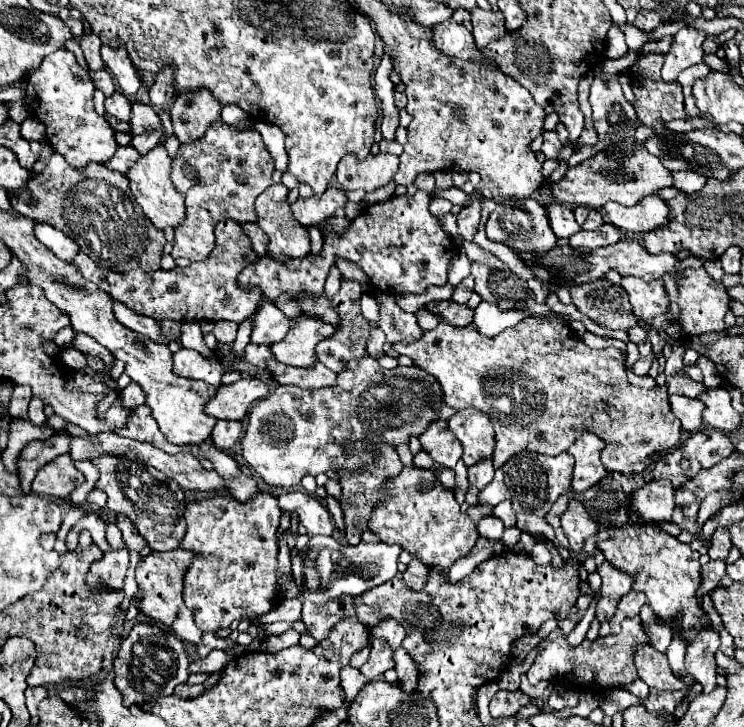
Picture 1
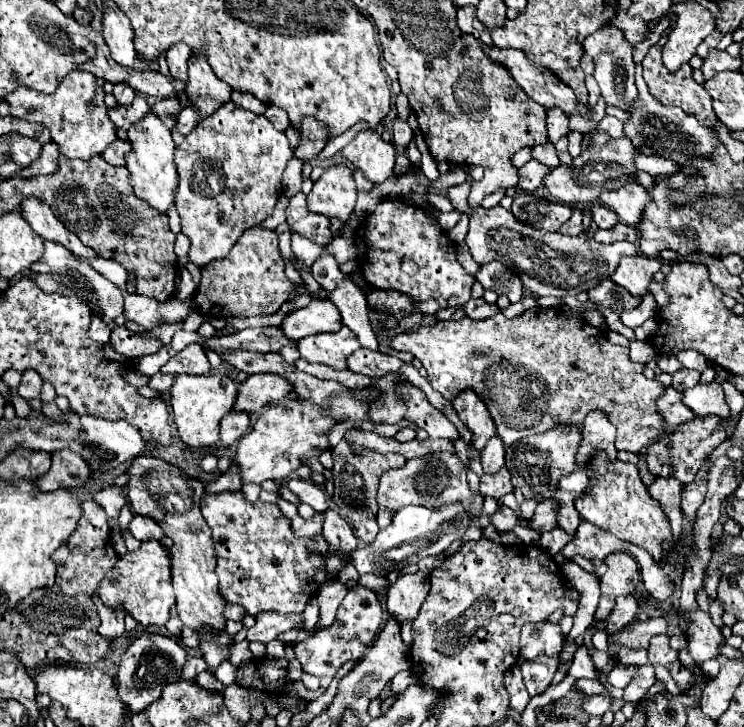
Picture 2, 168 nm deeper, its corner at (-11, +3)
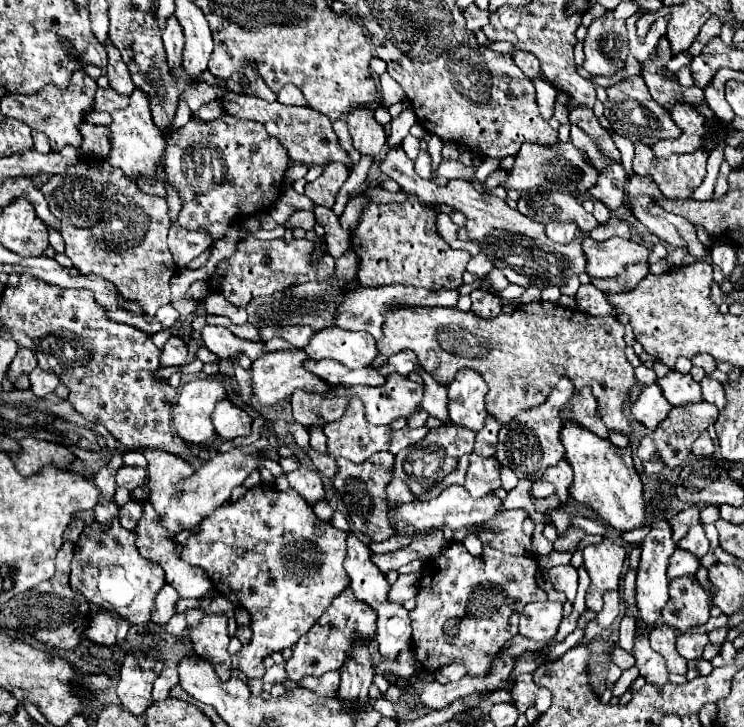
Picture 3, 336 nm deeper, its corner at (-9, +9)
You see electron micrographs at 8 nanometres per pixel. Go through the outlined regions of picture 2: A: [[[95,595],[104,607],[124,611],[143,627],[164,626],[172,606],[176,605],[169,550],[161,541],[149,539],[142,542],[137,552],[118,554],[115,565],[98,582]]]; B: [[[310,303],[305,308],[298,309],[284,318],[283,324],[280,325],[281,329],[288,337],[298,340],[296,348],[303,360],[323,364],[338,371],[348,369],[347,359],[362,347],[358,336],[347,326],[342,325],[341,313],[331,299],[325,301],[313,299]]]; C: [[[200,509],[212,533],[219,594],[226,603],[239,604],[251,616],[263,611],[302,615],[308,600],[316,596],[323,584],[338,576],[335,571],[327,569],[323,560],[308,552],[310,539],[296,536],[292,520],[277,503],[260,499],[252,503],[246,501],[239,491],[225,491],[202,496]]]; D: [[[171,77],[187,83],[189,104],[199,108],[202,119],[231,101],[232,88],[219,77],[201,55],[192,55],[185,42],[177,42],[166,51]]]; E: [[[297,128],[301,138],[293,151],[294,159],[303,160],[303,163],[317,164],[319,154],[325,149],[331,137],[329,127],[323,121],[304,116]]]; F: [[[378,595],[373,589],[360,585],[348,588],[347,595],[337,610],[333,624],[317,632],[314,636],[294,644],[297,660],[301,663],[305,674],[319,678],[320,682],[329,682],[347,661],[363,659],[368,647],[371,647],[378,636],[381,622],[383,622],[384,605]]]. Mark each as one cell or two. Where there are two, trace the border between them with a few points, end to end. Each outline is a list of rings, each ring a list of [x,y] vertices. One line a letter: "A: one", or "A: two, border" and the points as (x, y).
A: one
B: two, border (342, 325), (334, 332), (308, 335), (298, 340)
C: one
D: two, border (191, 54), (187, 60), (187, 83)
E: one
F: one

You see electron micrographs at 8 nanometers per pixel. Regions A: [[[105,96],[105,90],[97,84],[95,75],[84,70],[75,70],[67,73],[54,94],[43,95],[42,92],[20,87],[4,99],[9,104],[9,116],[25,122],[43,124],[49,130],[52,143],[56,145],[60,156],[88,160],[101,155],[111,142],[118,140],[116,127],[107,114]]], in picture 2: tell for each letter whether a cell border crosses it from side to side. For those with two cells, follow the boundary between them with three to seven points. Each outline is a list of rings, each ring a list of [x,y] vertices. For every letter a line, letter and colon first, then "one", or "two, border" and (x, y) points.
A: one

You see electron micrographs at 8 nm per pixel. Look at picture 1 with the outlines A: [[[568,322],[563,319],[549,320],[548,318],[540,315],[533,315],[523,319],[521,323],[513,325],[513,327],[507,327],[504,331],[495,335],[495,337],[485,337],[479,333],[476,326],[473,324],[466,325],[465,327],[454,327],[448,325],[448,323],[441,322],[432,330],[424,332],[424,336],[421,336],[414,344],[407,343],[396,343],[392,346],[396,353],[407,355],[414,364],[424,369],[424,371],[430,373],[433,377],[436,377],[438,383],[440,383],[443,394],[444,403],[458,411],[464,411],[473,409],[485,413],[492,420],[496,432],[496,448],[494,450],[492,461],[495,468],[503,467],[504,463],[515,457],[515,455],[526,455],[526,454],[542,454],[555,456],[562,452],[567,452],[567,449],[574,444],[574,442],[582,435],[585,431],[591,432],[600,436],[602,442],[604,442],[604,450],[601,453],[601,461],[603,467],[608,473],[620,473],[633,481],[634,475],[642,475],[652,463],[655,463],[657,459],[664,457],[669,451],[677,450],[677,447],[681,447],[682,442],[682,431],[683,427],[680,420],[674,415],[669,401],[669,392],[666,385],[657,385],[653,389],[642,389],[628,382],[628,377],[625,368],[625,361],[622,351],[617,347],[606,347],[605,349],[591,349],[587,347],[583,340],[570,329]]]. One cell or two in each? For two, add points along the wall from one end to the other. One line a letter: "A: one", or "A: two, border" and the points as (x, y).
A: one

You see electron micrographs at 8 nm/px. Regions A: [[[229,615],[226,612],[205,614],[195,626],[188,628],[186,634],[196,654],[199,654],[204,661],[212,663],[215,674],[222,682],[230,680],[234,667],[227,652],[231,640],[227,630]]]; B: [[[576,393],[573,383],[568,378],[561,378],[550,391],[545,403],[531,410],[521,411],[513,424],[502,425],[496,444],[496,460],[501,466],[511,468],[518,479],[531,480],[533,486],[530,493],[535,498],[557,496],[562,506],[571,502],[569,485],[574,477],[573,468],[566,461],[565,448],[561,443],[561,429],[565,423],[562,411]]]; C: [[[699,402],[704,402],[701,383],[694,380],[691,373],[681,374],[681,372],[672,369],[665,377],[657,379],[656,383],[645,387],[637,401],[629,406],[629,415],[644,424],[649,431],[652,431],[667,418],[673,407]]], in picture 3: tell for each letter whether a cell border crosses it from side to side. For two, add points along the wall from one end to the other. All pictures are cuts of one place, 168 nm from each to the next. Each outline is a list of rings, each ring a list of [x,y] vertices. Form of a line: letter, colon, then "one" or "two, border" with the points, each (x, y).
A: one
B: two, border (565, 459), (563, 458), (555, 465), (552, 465), (533, 483)
C: two, border (657, 382), (662, 395), (674, 406)

